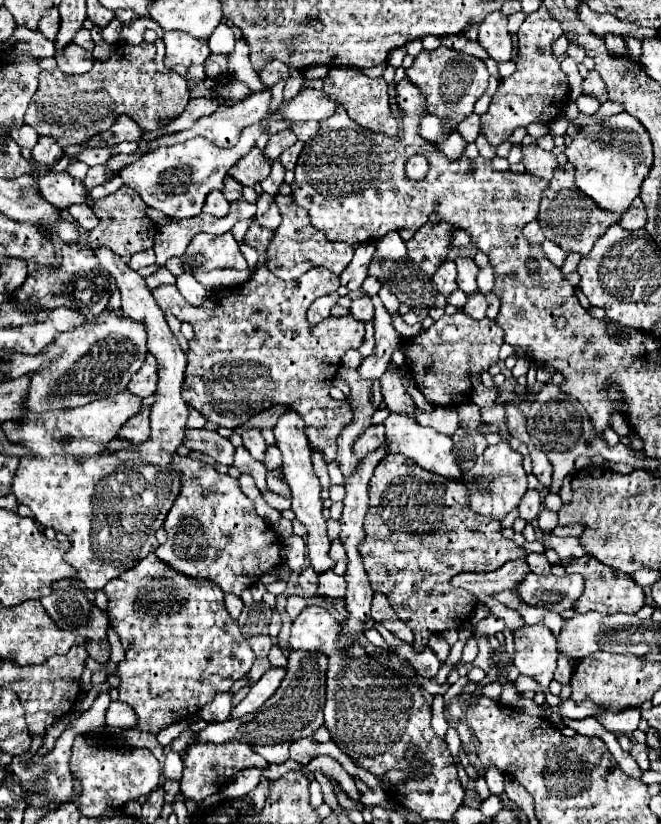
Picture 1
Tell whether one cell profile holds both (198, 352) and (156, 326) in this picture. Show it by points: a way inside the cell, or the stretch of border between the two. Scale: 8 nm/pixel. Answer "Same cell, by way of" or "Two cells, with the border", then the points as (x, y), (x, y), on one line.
Two cells, with the border (187, 354), (187, 369), (185, 370), (185, 377), (182, 383), (181, 396), (182, 401), (185, 401), (186, 405), (190, 406), (190, 409)

